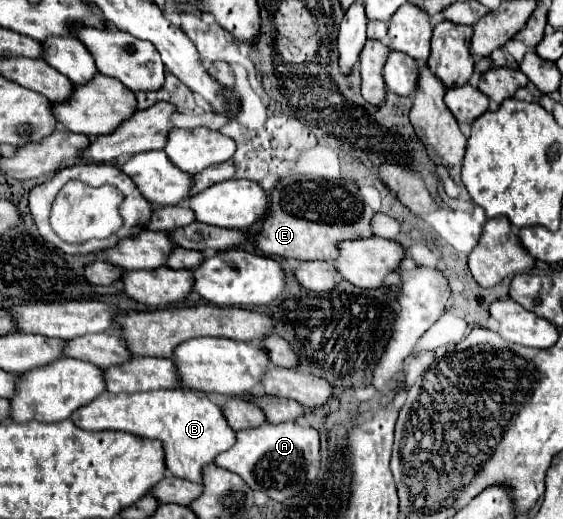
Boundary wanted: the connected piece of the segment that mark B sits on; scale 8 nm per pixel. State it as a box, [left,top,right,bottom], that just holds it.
[71,389,235,483]

